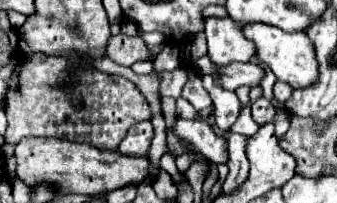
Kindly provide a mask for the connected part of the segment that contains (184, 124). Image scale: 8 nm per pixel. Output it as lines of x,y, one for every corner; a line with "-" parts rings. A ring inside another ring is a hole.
178,118
176,126
172,130
180,138
188,140
206,158
210,158
210,162
214,162
214,164
226,164
228,162
228,146
226,146
224,138
216,136
214,130
206,122

